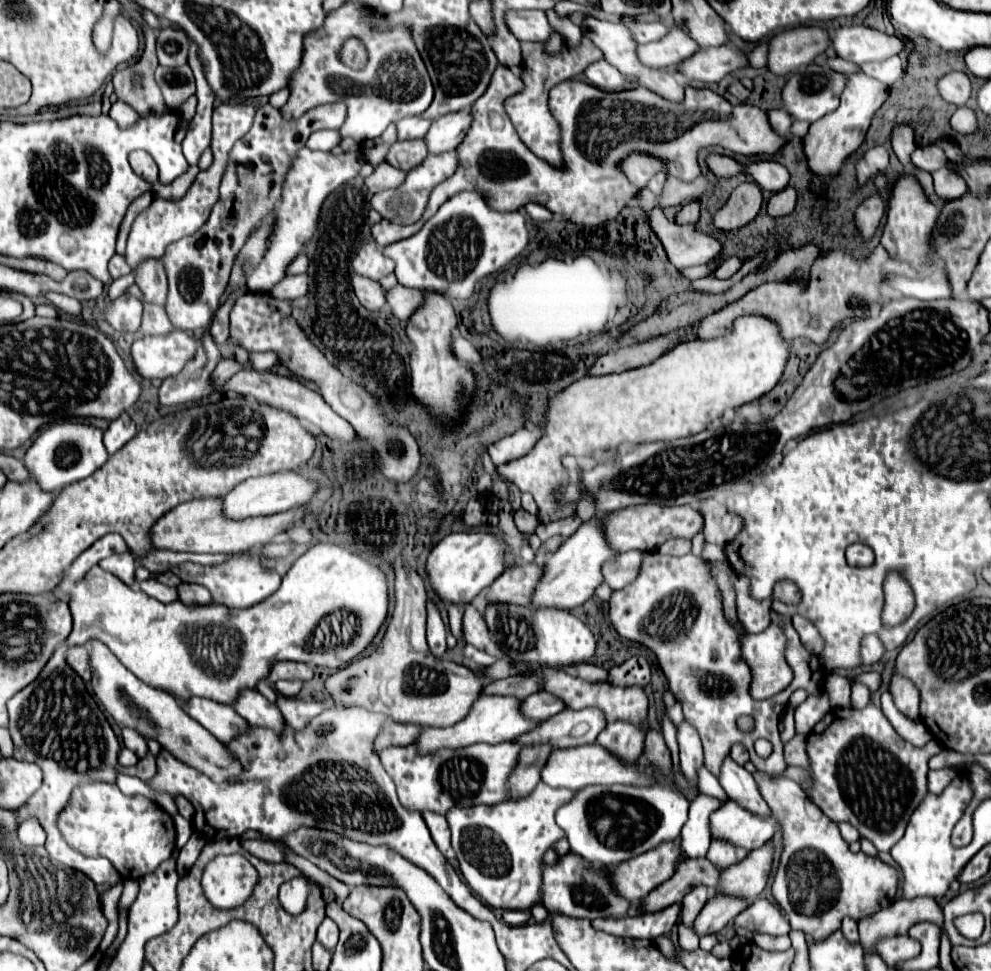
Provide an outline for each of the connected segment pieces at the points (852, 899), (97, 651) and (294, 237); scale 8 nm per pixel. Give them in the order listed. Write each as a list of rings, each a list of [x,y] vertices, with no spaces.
[[[759,770],[753,778],[769,808],[779,816],[785,834],[785,850],[773,882],[773,896],[785,910],[793,930],[801,930],[819,942],[841,928],[845,916],[859,920],[895,900],[897,870],[875,856],[853,854],[841,838],[837,824],[807,800],[797,782],[779,774],[761,774]]]
[[[91,640],[89,652],[93,670],[93,690],[117,724],[135,728],[145,738],[155,738],[165,750],[175,754],[181,762],[209,774],[209,778],[213,778],[215,782],[221,782],[241,772],[241,766],[237,766],[237,762],[229,756],[229,750],[223,746],[223,742],[219,742],[213,734],[209,734],[193,718],[189,718],[175,700],[175,696],[171,696],[163,688],[155,688],[139,680],[131,670],[127,670],[119,662],[119,658],[103,642]]]
[[[301,148],[297,158],[293,158],[293,166],[285,174],[281,204],[275,208],[273,228],[269,236],[269,246],[259,264],[245,262],[245,276],[249,290],[271,290],[281,278],[285,278],[287,266],[303,252],[301,246],[311,242],[317,234],[317,218],[321,214],[321,206],[325,198],[343,186],[343,182],[353,180],[363,164],[361,152],[343,152],[341,156],[329,152],[313,152],[309,148]]]

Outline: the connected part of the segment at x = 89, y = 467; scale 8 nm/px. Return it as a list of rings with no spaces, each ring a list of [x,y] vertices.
[[[63,420],[47,426],[27,450],[23,462],[29,472],[35,476],[43,490],[61,490],[67,484],[91,476],[99,466],[107,462],[109,454],[103,446],[103,430],[93,424]]]

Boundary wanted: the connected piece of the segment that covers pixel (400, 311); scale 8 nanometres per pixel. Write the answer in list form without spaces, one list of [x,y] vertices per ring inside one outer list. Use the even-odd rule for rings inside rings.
[[[395,286],[393,290],[387,292],[387,304],[391,306],[393,314],[399,320],[407,320],[413,316],[413,310],[425,302],[425,294],[421,290],[405,288],[405,286]]]

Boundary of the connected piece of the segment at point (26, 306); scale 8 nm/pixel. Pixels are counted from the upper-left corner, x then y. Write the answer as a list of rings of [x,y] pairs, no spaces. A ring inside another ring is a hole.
[[[13,292],[11,296],[13,296],[17,302],[21,302],[21,304],[23,304],[23,314],[19,316],[19,320],[29,320],[29,318],[33,318],[33,316],[35,316],[35,304],[33,304],[27,296],[17,294],[17,292]]]

